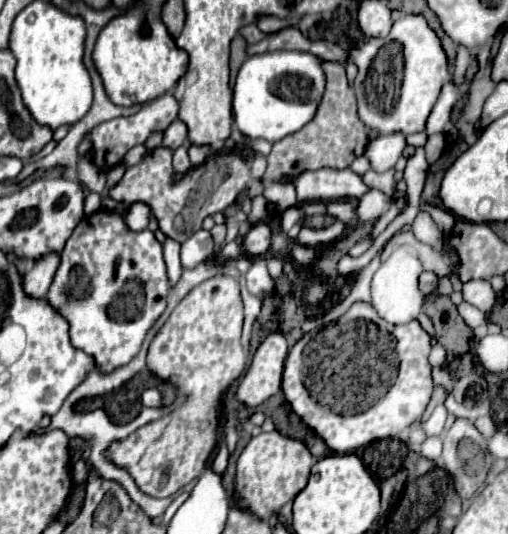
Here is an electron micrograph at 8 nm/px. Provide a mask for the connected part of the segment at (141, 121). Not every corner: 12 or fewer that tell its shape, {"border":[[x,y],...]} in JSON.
{"border":[[174,91],[88,135],[92,163],[118,165],[128,149],[178,117]]}

